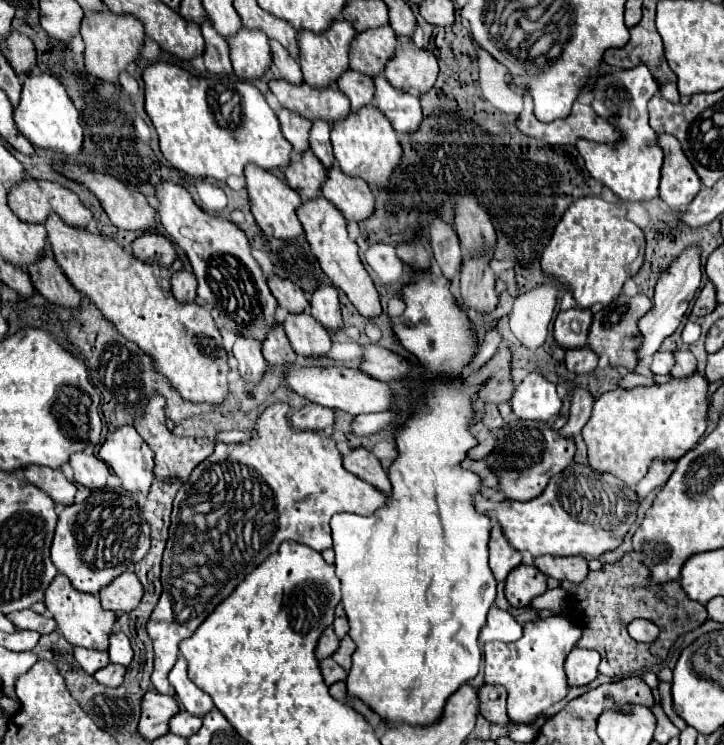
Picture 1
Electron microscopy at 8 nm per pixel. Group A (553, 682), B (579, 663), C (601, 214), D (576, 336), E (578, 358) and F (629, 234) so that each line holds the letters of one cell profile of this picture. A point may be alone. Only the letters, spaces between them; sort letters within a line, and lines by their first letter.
A
B
C F
D
E

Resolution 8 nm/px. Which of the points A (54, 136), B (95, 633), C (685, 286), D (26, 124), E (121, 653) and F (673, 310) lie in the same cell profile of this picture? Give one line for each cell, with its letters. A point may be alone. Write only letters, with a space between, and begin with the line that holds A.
A D
B
C F
E

